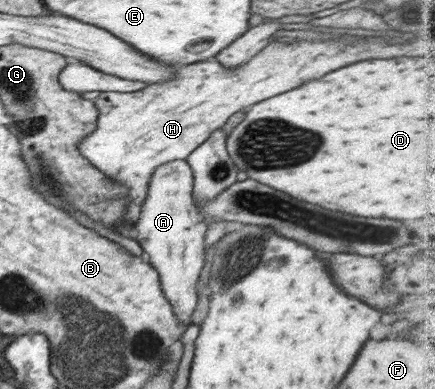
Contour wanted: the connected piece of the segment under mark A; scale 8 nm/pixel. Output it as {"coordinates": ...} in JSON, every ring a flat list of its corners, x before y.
{"coordinates":[[175,160,170,161,169,163,165,163,160,165,151,176,149,185,148,185,148,192,145,201,143,202,141,213,139,216,139,221,133,225,136,229,136,233,134,234,133,238,139,242,139,245,142,247,144,251,144,255,146,260,150,262,150,264,158,271,160,282,161,282,161,289,163,290,163,297,169,301,171,307,173,307,173,313,175,313,175,317,177,317,177,323,179,325,183,325,183,327,188,328,192,324,192,317,195,313,197,302,198,302,198,281,199,281,199,273,201,273,201,269,203,269,204,261,206,253,204,252,205,249,205,233,207,233,207,221,205,216,200,212,198,206,195,204,194,195,192,194,194,188,194,175,190,165,188,164,187,160]]}

